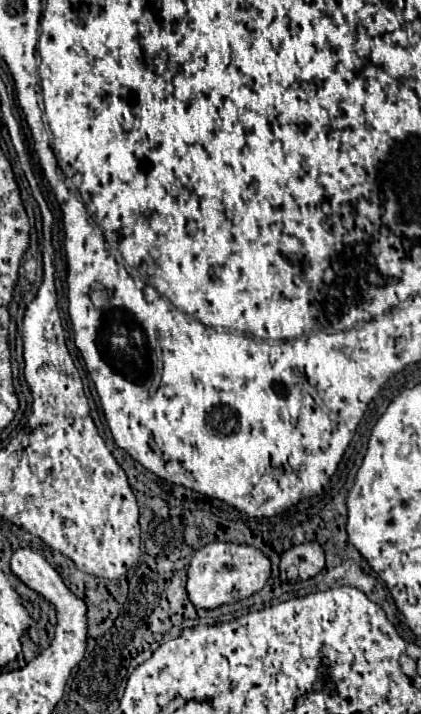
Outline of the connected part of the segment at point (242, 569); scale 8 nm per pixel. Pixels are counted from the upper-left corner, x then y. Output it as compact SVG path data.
M211 542L195 552L187 572L187 594L197 608L217 608L249 598L259 592L271 576L271 560L257 548L235 542Z

